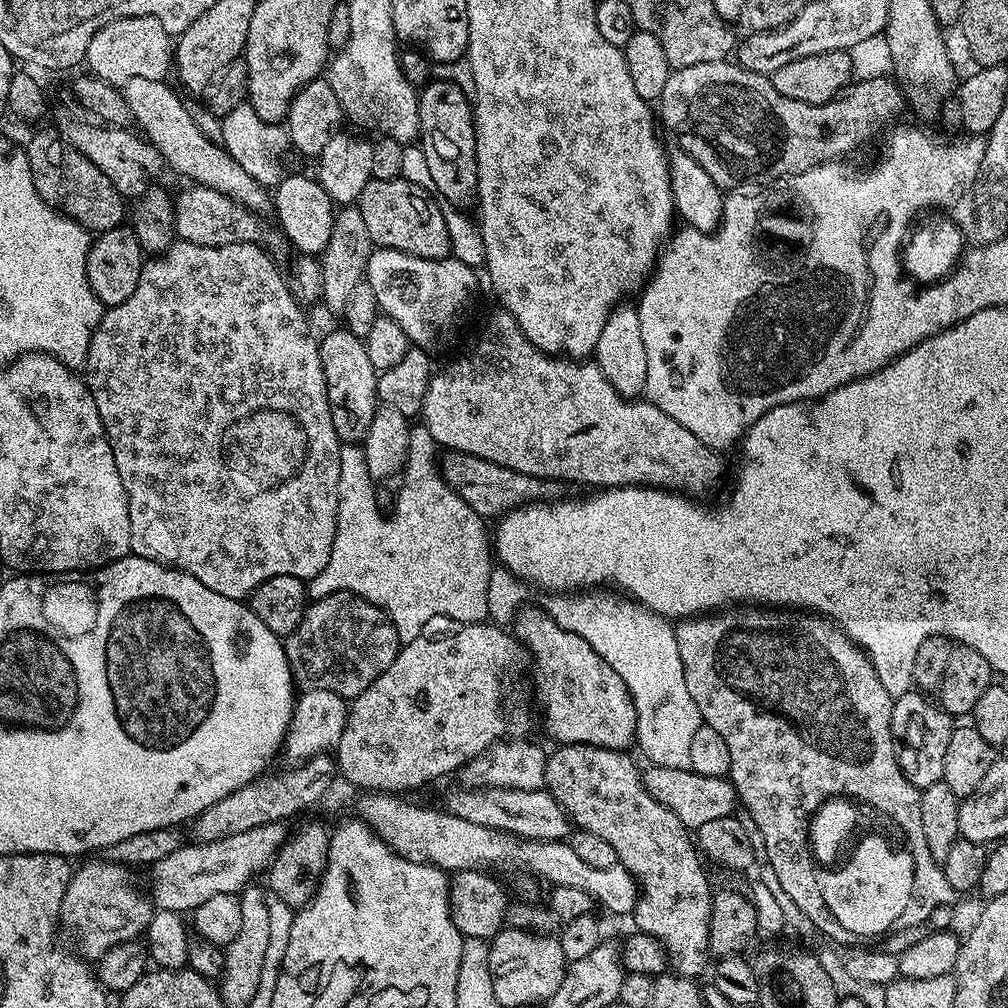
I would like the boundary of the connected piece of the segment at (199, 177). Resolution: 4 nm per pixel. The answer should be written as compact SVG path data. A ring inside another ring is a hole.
M130 78L122 86L124 101L130 110L135 127L142 133L143 139L160 151L165 165L173 168L180 176L192 180L193 185L213 188L218 194L226 194L234 202L246 206L251 212L264 214L270 208L269 189L263 188L230 154L219 144L210 142L196 125L193 109L188 109L180 101L181 93L164 80L154 78ZM140 128L141 129L140 129ZM144 131L144 132L143 132Z

